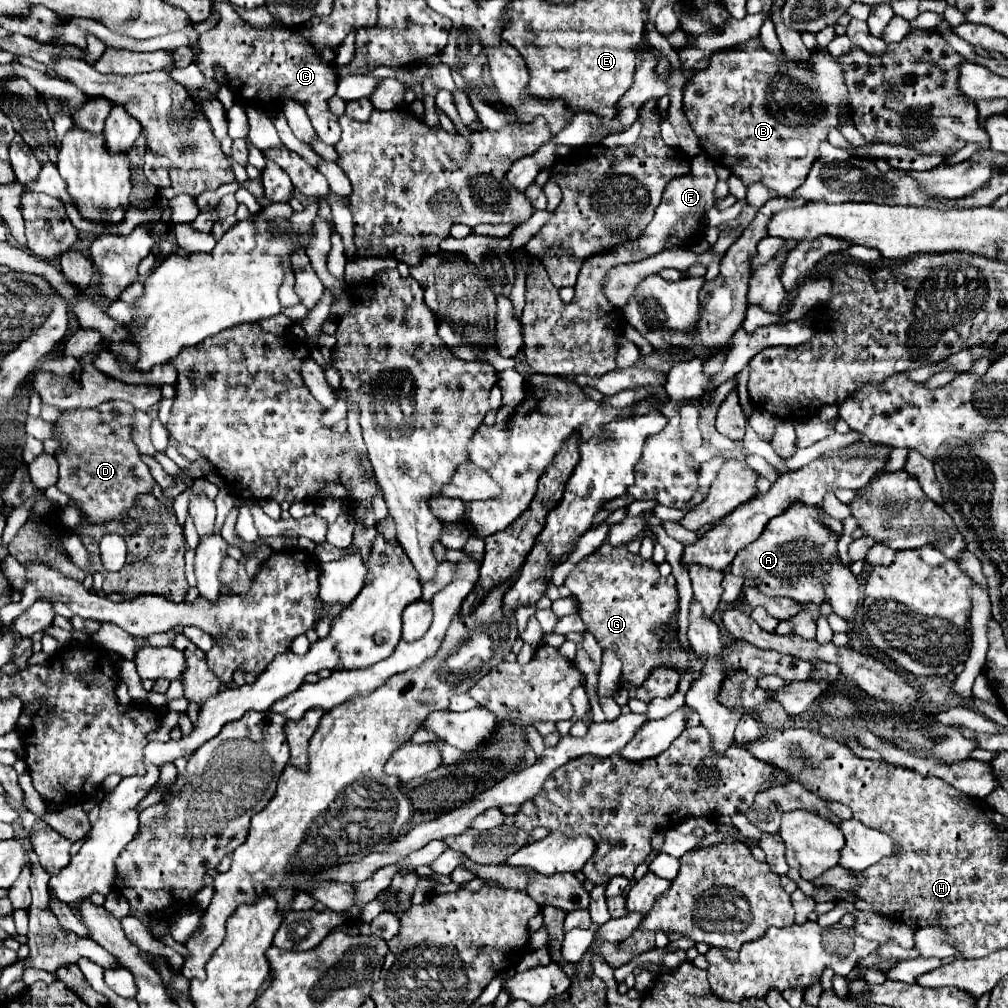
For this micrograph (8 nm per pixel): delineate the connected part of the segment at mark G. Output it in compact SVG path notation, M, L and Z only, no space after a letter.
M604 542L594 554L576 564L566 580L566 588L578 600L578 614L600 648L614 650L620 656L624 678L630 686L642 686L658 666L670 666L684 672L698 660L692 650L682 648L676 632L672 638L664 640L668 624L676 624L678 620L678 590L674 576L662 576L652 560L630 554L626 546L612 548Z

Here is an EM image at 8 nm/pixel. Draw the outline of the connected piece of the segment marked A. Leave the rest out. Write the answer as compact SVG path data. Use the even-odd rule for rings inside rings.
M798 502L782 516L772 518L762 536L736 554L730 566L732 574L754 580L756 588L766 596L788 596L802 604L820 604L824 600L824 586L816 576L828 566L826 560L838 552L838 538L820 522L818 510L818 506Z

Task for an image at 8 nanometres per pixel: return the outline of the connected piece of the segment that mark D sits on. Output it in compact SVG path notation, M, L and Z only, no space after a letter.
M116 400L116 402L104 402L94 410L68 410L56 422L56 430L60 434L58 440L66 446L66 454L58 456L60 480L56 486L74 500L74 504L90 518L90 522L104 522L118 518L136 504L138 494L146 494L152 490L154 478L150 476L148 466L142 462L138 448L130 440L132 420L134 420L134 406Z

